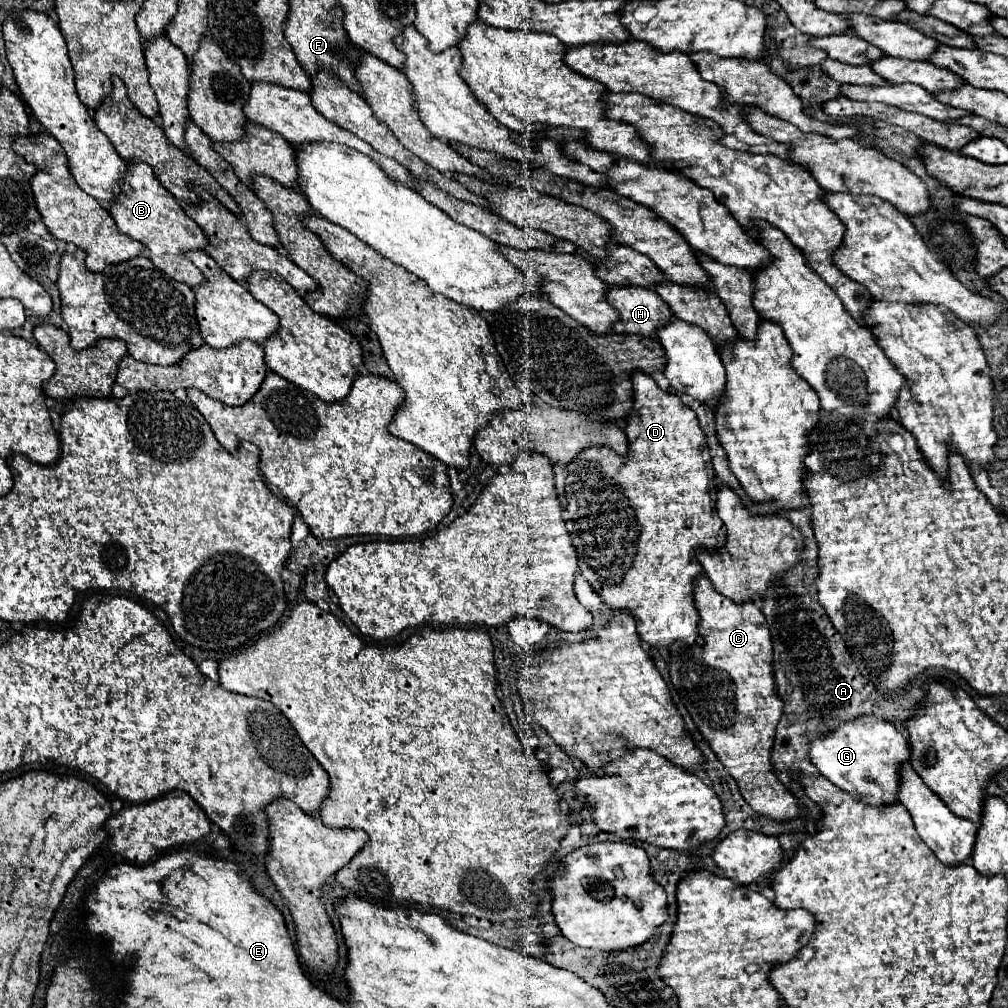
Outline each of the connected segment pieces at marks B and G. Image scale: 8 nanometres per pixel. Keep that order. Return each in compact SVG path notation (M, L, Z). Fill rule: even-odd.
M132 161L128 165L128 177L122 187L122 193L118 201L108 207L108 211L114 217L116 227L124 235L134 241L140 241L150 251L150 261L158 269L190 287L204 285L204 275L198 267L192 265L190 259L184 257L184 253L190 249L206 249L206 233L198 223L186 217L174 195L170 195L154 177L150 165L146 165L144 161Z
M862 717L838 725L826 737L816 737L810 745L810 761L828 781L850 793L856 801L888 807L896 803L900 769L910 765L910 743L892 723L880 717Z

